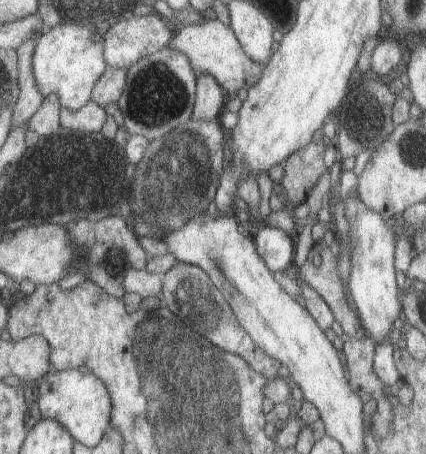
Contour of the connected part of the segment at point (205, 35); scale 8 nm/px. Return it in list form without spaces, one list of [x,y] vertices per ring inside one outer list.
[[[205,20],[203,24],[191,24],[183,28],[177,26],[175,38],[167,46],[175,52],[183,52],[189,58],[193,72],[213,76],[213,80],[217,80],[217,84],[221,84],[221,88],[225,88],[231,98],[239,92],[239,88],[251,90],[261,80],[261,74],[265,70],[263,64],[257,64],[245,56],[245,50],[241,48],[235,32],[221,20]]]

